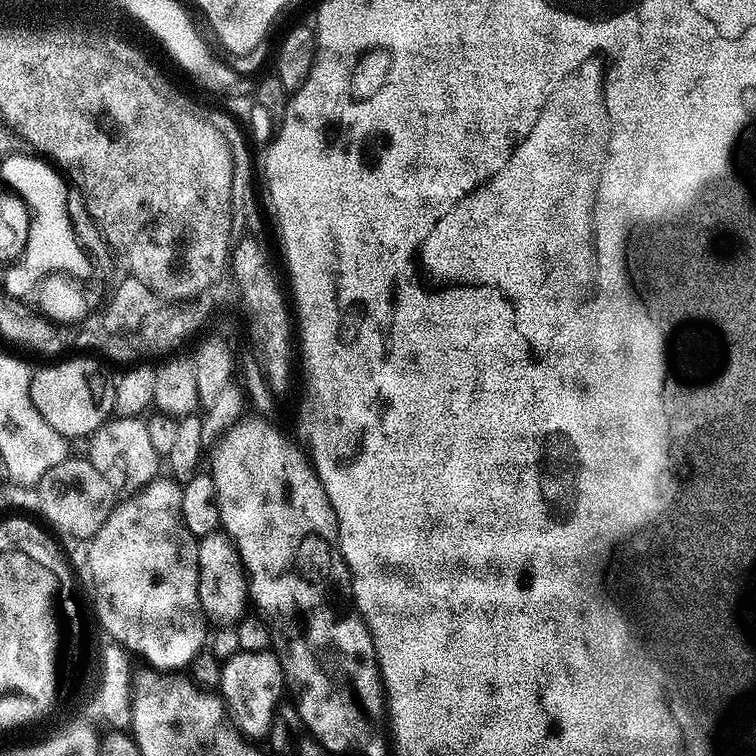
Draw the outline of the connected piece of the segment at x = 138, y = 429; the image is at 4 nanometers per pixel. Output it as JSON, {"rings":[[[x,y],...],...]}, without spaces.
{"rings":[[[139,416],[109,419],[108,423],[92,433],[87,444],[86,459],[92,463],[94,470],[98,470],[98,474],[102,474],[102,478],[106,478],[106,482],[110,482],[116,493],[125,497],[142,491],[148,483],[157,479],[159,472],[156,471],[160,466],[162,468],[161,453],[154,450],[147,423]]]}

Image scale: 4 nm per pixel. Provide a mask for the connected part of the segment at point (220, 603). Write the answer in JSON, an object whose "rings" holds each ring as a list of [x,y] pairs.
{"rings":[[[217,530],[198,540],[198,598],[200,609],[216,628],[230,628],[240,623],[250,608],[248,573],[238,554],[236,544],[227,532]]]}

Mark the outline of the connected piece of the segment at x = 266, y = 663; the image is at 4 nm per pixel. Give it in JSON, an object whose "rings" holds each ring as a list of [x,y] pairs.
{"rings":[[[272,650],[234,654],[222,663],[222,682],[218,692],[227,715],[241,736],[252,742],[263,741],[277,719],[276,707],[280,699],[286,696],[286,681],[280,659]]]}

